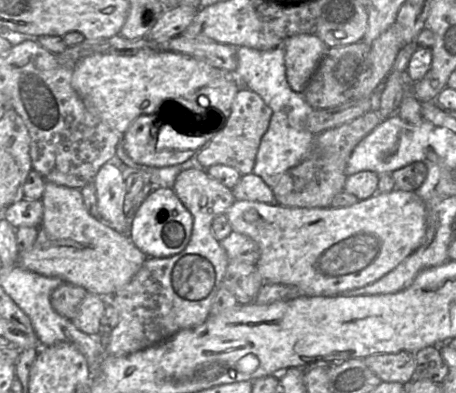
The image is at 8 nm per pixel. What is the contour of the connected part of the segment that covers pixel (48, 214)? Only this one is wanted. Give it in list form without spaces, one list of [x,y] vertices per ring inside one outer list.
[[[45,182],[41,201],[43,219],[38,227],[37,239],[29,250],[19,252],[18,266],[43,276],[60,278],[64,282],[83,287],[88,293],[109,299],[130,282],[148,258],[134,245],[129,235],[116,231],[100,218],[89,214],[81,189]]]

